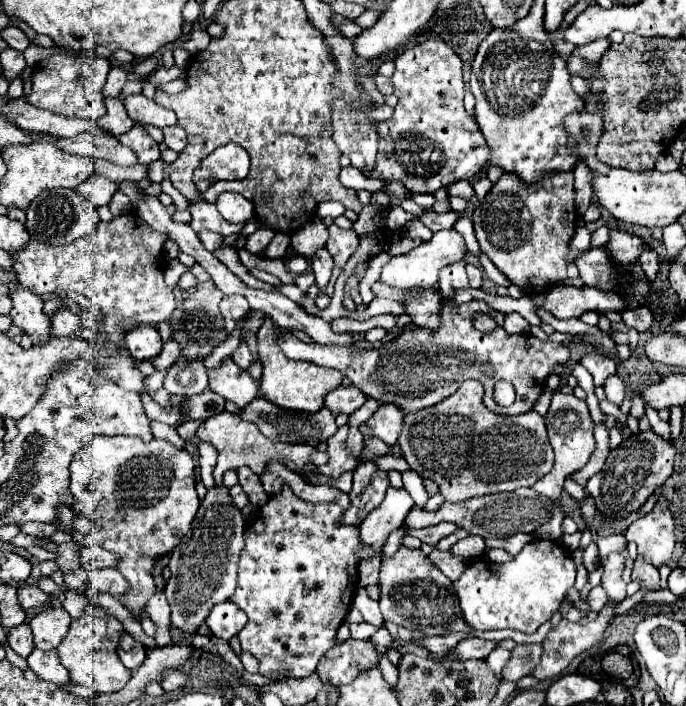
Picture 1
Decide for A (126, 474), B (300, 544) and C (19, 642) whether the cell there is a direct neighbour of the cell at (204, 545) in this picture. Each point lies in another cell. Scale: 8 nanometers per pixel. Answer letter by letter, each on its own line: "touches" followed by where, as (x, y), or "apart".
A: touches (188, 530)
B: touches (238, 560)
C: apart

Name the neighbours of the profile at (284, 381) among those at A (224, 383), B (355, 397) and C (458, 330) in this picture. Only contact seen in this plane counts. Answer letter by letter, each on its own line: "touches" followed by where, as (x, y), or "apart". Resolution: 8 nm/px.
A: touches (260, 388)
B: touches (329, 391)
C: touches (305, 360)

